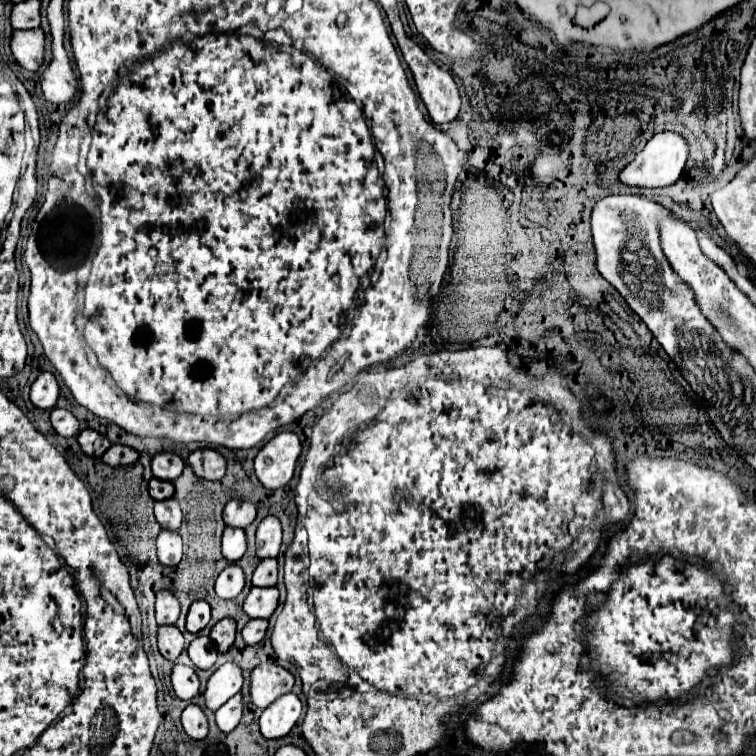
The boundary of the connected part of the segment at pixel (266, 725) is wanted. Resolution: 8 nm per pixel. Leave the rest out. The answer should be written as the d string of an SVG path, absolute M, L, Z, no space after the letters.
M286 693L270 703L260 715L260 731L266 739L278 739L290 733L302 713L302 703L294 693Z

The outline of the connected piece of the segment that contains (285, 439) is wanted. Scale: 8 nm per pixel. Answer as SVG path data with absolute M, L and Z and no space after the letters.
M292 431L276 433L256 455L254 471L266 489L288 485L294 475L298 455L302 451L300 439Z

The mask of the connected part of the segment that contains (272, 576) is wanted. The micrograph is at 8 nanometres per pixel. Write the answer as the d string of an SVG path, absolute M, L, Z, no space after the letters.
M262 559L252 575L252 585L256 587L272 587L278 581L278 565L276 559Z

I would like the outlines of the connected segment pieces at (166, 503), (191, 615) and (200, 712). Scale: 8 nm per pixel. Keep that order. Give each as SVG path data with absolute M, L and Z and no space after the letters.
M174 497L164 499L164 501L156 501L154 513L156 513L156 521L160 523L162 529L170 529L170 531L180 529L182 511L180 511L180 505L178 505L178 501Z
M202 599L194 601L190 605L190 611L188 611L188 617L186 617L186 629L190 633L198 633L200 629L204 629L210 621L210 605Z
M190 703L182 711L182 727L192 739L204 739L206 733L208 733L208 719L206 719L204 709Z

